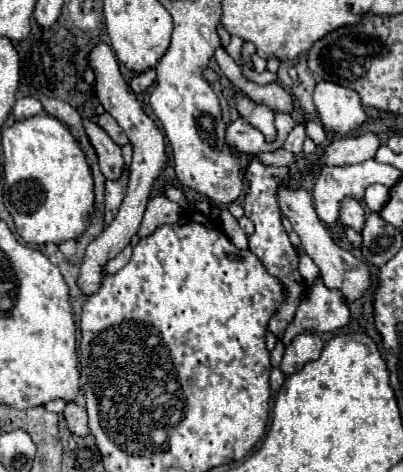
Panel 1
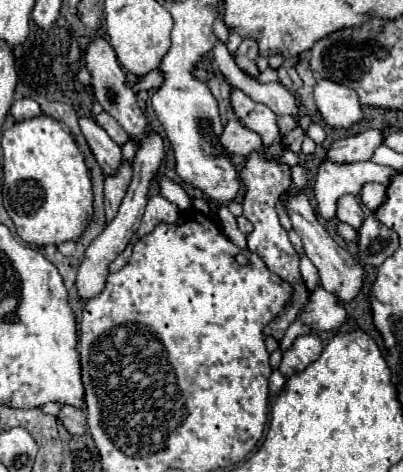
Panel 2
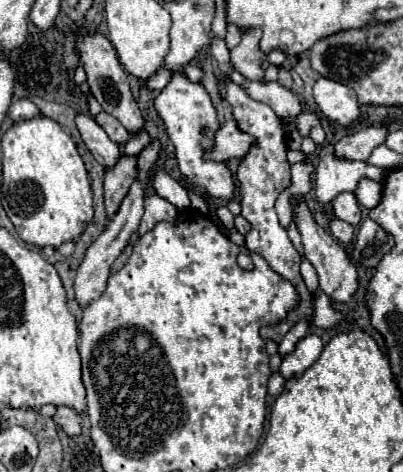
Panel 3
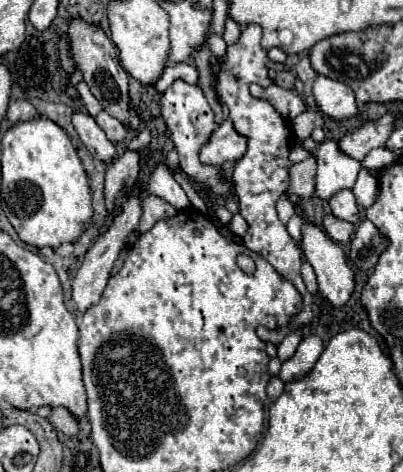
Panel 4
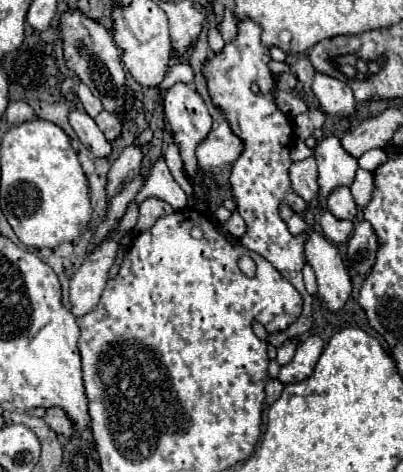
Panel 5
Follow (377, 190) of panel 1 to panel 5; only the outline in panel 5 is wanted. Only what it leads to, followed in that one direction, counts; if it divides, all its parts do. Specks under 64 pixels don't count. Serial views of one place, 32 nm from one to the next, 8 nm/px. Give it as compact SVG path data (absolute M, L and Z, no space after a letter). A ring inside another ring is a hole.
M368 170L356 172L356 180L354 180L354 184L350 186L350 190L352 190L354 200L356 200L360 206L370 204L370 200L372 200L372 190L374 190L374 176L372 176Z

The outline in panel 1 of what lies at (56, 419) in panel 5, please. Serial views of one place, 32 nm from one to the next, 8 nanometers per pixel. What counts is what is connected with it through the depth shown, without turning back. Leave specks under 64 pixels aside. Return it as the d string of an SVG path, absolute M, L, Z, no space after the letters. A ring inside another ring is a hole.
M70 402L64 408L64 418L66 418L68 428L70 428L72 434L78 434L78 436L86 436L88 434L88 414L86 414L84 406Z

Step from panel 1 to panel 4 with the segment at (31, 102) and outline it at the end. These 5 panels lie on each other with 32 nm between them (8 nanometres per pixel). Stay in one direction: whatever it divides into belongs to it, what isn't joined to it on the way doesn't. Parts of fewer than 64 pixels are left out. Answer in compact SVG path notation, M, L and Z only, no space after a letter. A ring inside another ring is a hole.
M14 100L14 102L10 102L8 120L12 124L24 122L24 120L32 120L34 116L38 116L38 112L36 112L36 108L28 100Z

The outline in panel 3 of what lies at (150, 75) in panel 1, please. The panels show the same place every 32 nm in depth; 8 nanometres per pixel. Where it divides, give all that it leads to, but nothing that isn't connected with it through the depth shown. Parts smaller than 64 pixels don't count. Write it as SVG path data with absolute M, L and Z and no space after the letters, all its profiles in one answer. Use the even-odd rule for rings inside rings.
M160 68L158 72L154 72L142 86L144 88L148 88L148 90L162 90L166 84L168 84L168 80L170 80L170 72L166 70L166 68Z

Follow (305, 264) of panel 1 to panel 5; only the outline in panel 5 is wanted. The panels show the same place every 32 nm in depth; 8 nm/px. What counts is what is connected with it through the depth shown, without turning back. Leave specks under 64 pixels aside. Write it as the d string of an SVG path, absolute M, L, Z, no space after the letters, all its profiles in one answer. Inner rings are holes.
M306 264L306 266L302 268L302 274L304 274L304 284L306 284L306 290L314 296L318 288L316 288L316 276L314 276L312 266L310 266L310 264Z

